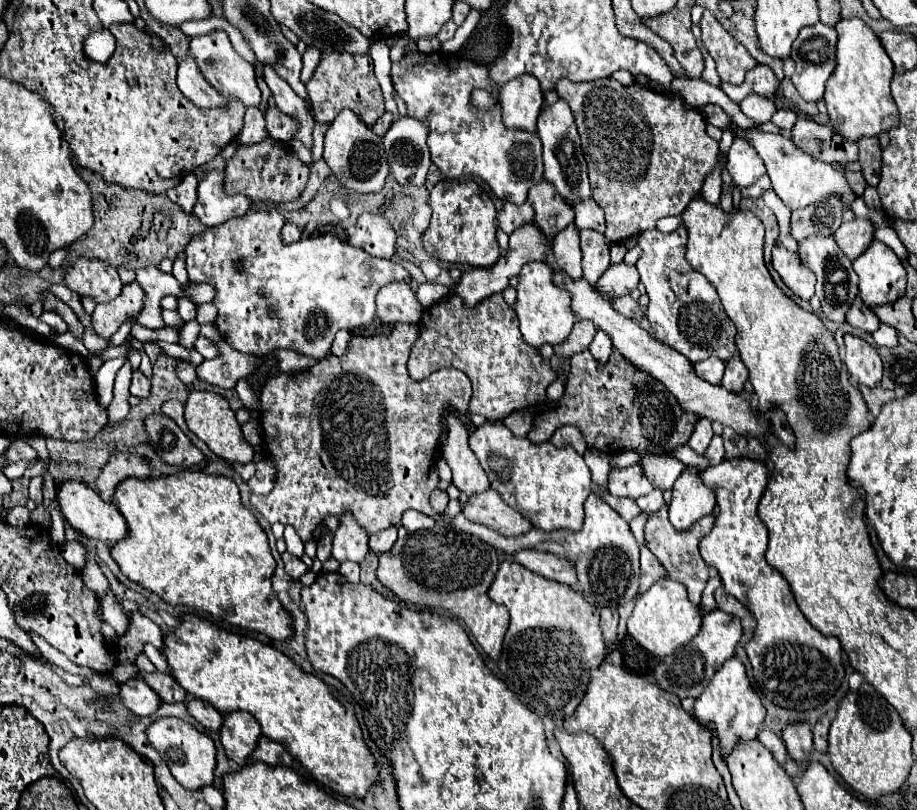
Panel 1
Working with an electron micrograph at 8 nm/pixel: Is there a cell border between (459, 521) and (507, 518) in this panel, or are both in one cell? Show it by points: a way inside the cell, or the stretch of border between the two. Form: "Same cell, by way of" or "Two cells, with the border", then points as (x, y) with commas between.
Two cells, with the border (461, 512), (463, 512), (466, 520), (491, 528), (503, 537), (522, 535), (528, 533), (532, 528)

